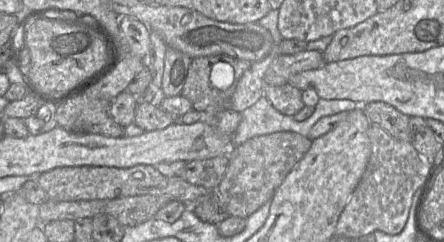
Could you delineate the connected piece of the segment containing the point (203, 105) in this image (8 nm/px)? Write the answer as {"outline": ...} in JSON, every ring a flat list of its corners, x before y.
{"outline":[[227,55,192,58,181,95,186,97,192,103,192,108,201,114,213,116,230,109,230,99,236,87,220,90,211,82,212,69,219,62,227,62,234,67,237,83,252,64,249,60]]}

